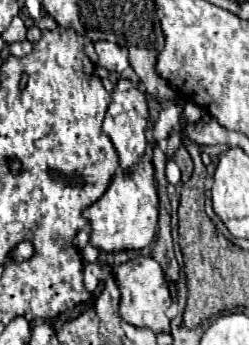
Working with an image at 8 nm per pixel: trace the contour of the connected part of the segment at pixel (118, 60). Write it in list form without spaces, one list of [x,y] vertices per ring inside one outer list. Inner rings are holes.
[[[96,41],[94,43],[96,53],[98,53],[98,65],[106,67],[108,71],[122,73],[130,63],[128,63],[128,53],[124,47],[114,45],[110,41]]]

